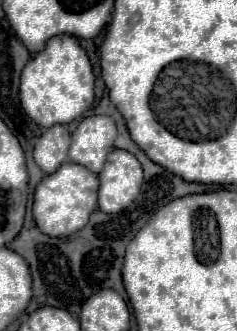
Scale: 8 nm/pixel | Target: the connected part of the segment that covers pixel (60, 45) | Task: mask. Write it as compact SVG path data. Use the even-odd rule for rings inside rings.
M55 35L45 47L31 55L31 61L21 73L19 99L21 109L41 127L71 123L93 106L95 77L89 57L73 35Z

